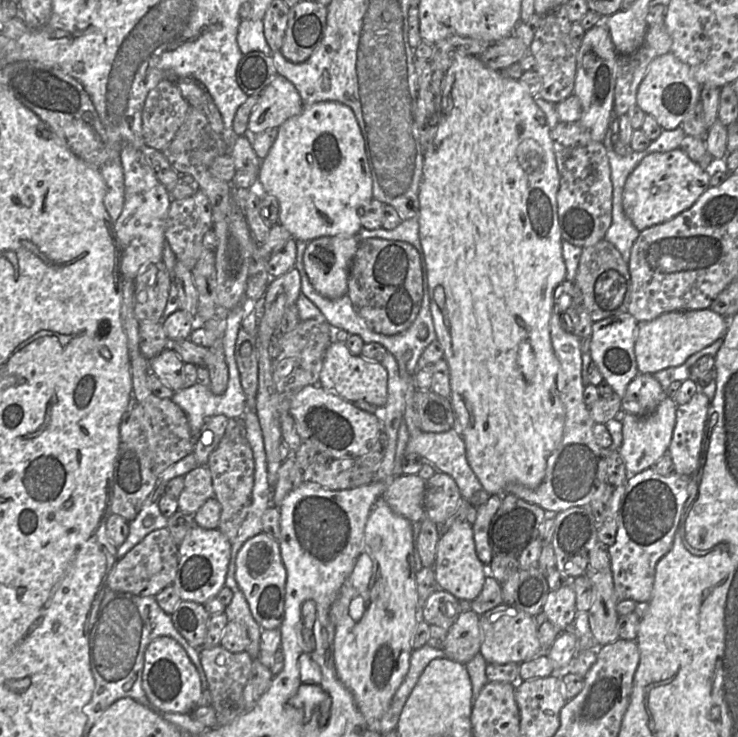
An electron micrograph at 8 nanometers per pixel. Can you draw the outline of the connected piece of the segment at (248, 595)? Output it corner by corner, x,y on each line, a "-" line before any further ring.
261,532
248,539
236,557
235,580
262,630
279,629
284,618
286,569
279,542

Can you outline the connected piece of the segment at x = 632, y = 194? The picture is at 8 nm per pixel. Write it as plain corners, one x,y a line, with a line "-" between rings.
680,148
646,156
628,176
623,190
623,209
640,232
664,223
689,209
710,187
711,175

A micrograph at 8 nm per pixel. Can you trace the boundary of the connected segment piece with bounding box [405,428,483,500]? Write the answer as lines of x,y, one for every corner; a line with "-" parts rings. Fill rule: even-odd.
458,428
441,433
422,432
410,437
405,453
416,453
436,471
451,476
466,500
483,489
467,461
465,443

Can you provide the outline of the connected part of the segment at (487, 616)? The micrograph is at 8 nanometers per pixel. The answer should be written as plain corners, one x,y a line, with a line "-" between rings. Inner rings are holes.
501,604
494,609
487,611
486,613
482,614
480,616
480,629
481,629
481,647
480,647
480,653
485,658
487,663
489,664
508,664
508,663
515,663
515,664
521,664
523,662
532,660
536,656
540,655
541,653
546,653
542,651
540,641
537,634
537,628
536,628
536,621
535,616
531,616
519,609
515,609
514,607
511,607
507,604

